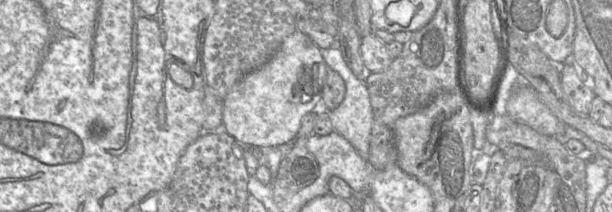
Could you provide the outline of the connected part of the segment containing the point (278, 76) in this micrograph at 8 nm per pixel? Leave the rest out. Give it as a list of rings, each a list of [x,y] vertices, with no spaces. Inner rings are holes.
[[[296,30],[263,66],[244,75],[225,96],[222,117],[227,133],[261,149],[293,142],[302,118],[321,106],[327,69],[320,48]]]

